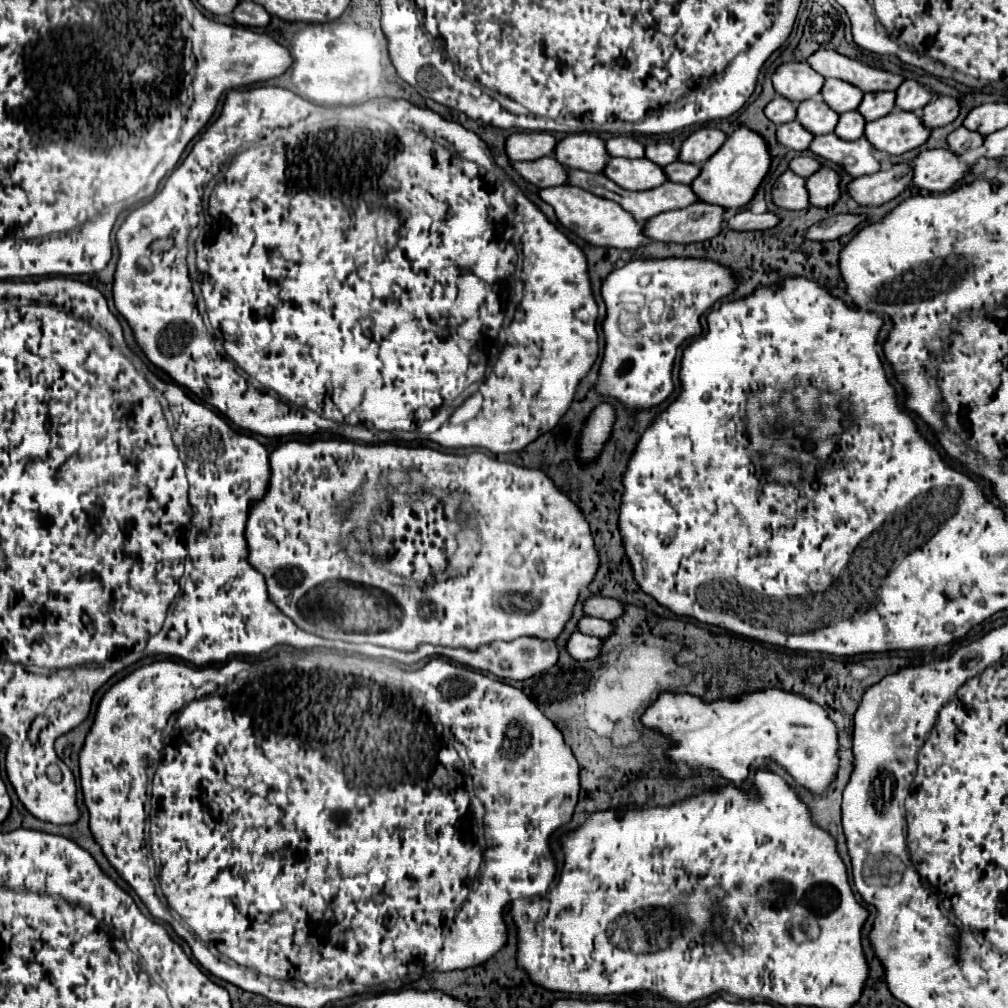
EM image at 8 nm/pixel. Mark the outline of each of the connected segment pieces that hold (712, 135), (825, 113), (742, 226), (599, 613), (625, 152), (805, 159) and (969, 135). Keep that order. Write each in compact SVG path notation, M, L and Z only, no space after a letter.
M702 128L690 134L682 148L680 148L680 160L702 166L710 156L718 152L718 148L726 142L726 134L718 128Z
M810 98L800 102L796 120L814 136L830 134L834 132L838 124L838 114L822 100L822 98Z
M742 210L734 218L728 220L728 228L732 230L768 230L780 224L780 216L774 212L754 214L752 210Z
M590 596L584 600L582 610L586 616L594 616L594 618L602 618L602 620L614 620L622 614L622 604L618 600L612 600L612 598Z
M630 136L610 138L606 144L608 144L608 152L612 152L612 156L644 158L644 146L640 142L636 142L634 138L630 138Z
M798 156L798 158L794 158L790 162L790 170L796 172L798 176L802 176L802 178L812 176L818 168L820 168L820 162L816 158L812 158L812 156Z
M958 128L948 136L948 146L956 154L964 154L984 144L984 136L980 132L970 132L968 128Z

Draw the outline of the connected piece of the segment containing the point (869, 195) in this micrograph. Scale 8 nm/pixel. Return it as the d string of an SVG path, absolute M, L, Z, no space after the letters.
M894 164L872 176L860 176L850 182L850 198L862 206L880 206L902 194L912 184L912 164Z

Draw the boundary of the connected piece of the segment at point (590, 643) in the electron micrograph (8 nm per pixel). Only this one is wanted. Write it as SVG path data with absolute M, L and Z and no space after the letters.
M574 632L568 642L566 642L566 650L574 660L588 660L588 658L596 658L600 652L602 640L594 638L594 636L586 636L582 632Z

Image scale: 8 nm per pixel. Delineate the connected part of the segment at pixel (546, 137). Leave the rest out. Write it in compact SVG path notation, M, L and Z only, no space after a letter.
M522 132L512 134L506 140L506 152L512 162L530 162L542 156L552 156L556 138L544 132Z

